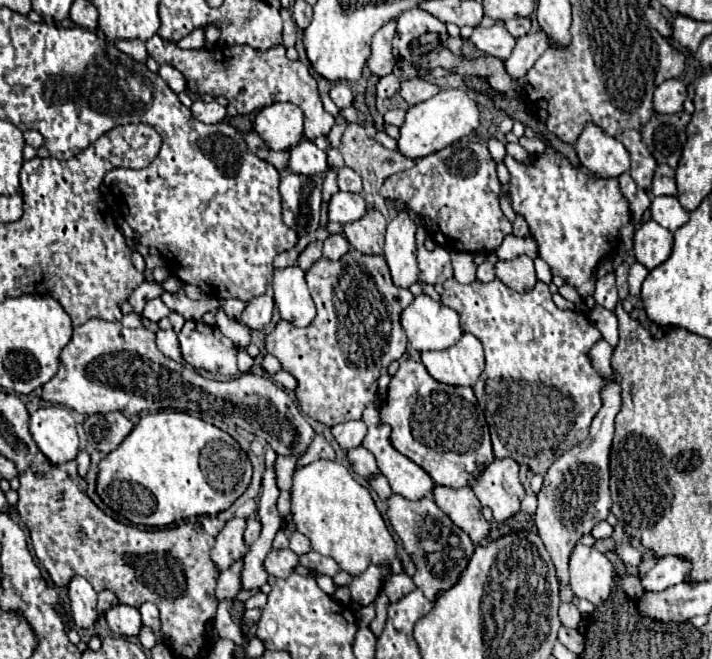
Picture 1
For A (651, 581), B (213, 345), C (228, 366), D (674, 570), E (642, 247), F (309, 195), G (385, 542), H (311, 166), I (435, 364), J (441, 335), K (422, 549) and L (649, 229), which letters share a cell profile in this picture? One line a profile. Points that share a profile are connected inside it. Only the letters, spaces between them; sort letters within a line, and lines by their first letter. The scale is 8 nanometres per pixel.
A D
B C
E L
F
G
H
I
J
K

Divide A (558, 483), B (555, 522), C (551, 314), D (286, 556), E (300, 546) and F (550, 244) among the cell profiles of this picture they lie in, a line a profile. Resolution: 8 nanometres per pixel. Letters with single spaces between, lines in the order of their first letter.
A B
C
D
E
F

